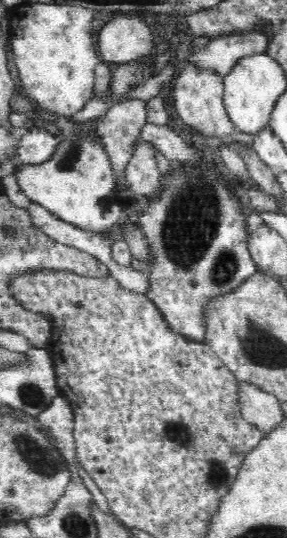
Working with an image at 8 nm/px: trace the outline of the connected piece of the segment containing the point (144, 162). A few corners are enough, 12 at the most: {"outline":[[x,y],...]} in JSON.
{"outline":[[150,142],[135,146],[126,167],[131,194],[149,198],[160,169]]}

